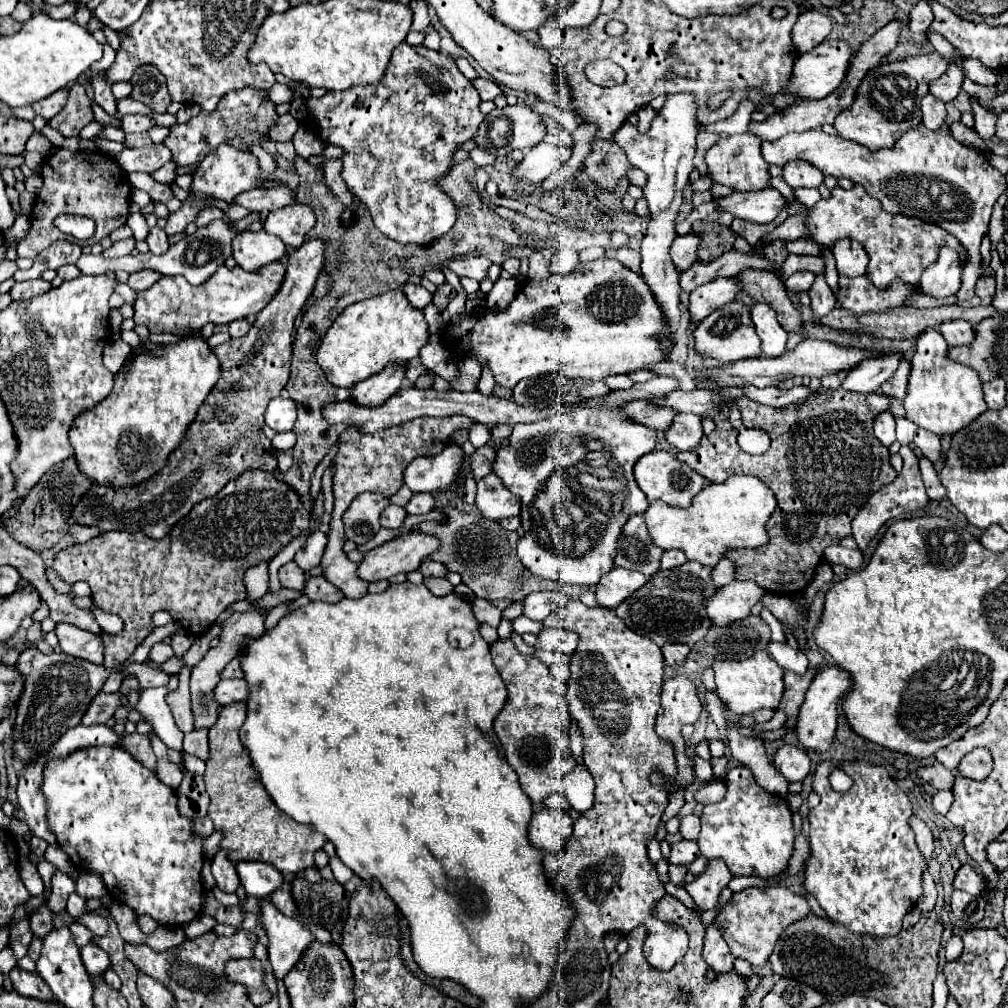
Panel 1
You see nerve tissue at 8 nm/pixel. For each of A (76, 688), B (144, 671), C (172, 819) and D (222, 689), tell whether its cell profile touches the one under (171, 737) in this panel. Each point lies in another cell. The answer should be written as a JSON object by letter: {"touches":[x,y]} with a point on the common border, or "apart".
{"A":"apart","B":{"touches":[158,686]},"C":"apart","D":"apart"}

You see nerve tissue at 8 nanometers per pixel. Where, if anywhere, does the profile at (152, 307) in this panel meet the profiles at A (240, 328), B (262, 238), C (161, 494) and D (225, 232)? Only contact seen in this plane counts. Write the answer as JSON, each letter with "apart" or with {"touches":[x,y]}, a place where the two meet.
{"A":{"touches":[237,319]},"B":{"touches":[259,268]},"C":{"touches":[277,291]},"D":{"touches":[189,281]}}

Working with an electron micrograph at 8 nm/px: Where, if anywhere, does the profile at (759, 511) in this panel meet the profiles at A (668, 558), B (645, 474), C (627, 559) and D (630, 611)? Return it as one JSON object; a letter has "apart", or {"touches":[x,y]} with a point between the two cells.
{"A":{"touches":[679,549]},"B":{"touches":[678,506]},"C":{"touches":[650,534]},"D":{"touches":[701,563]}}

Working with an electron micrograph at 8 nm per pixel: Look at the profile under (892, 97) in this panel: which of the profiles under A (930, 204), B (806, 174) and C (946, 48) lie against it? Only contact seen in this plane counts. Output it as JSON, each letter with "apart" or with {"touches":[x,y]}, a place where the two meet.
{"A":{"touches":[879,149]},"B":"apart","C":{"touches":[943,55]}}

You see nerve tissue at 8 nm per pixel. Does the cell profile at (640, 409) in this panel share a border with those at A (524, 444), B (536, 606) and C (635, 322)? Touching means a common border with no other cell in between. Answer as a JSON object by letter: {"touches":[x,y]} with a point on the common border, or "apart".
{"A":{"touches":[638,422]},"B":"apart","C":"apart"}

